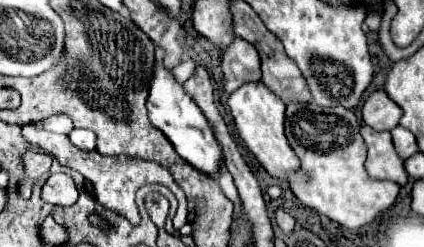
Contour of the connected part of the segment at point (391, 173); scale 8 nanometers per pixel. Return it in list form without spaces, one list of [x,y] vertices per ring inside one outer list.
[[[360,125],[362,139],[368,147],[366,171],[374,179],[390,179],[398,185],[404,185],[408,175],[404,171],[404,161],[396,155],[392,137],[388,131],[374,131],[368,125]]]

